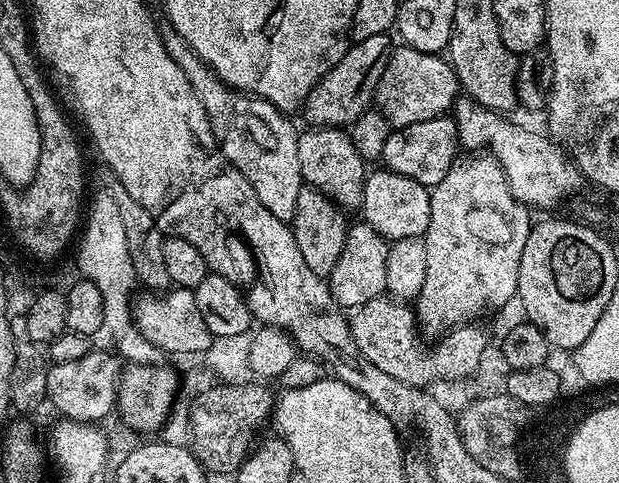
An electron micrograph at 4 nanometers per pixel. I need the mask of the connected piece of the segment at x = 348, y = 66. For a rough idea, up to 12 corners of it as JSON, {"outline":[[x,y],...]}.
{"outline":[[348,47],[303,103],[308,125],[350,126],[372,107],[393,51]]}

